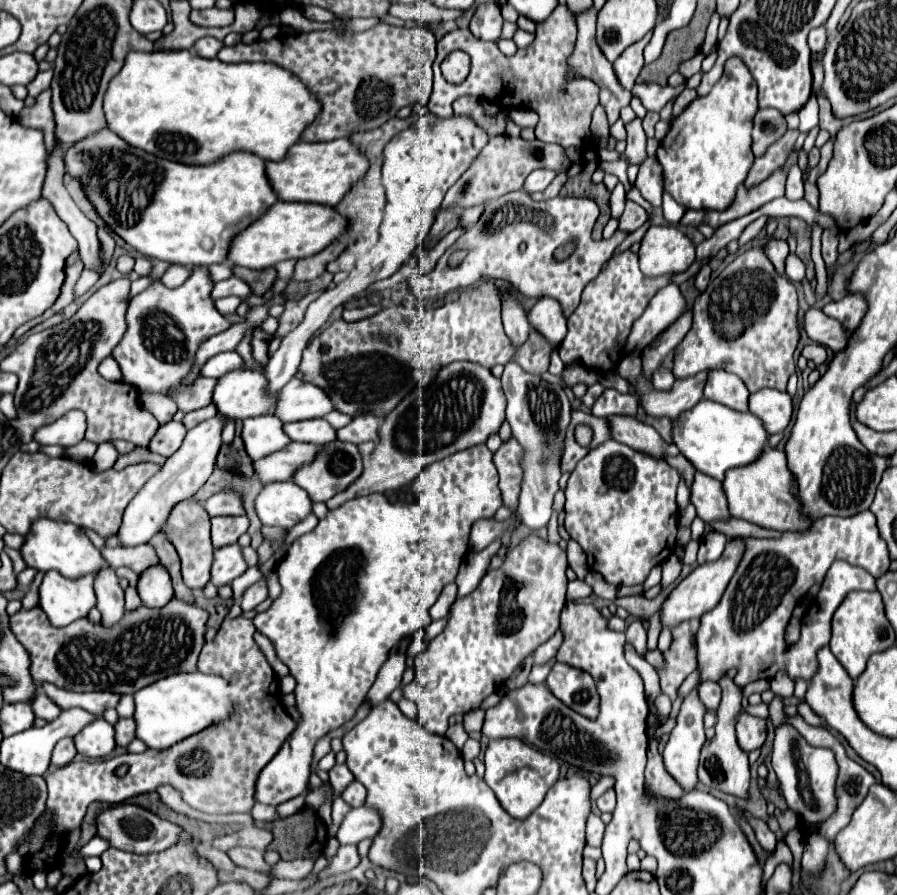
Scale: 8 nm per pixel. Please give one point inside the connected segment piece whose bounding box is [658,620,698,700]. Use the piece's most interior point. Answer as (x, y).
(680, 659)

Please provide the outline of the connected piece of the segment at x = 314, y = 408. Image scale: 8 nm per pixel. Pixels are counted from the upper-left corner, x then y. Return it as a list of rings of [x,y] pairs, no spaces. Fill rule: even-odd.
[[[296,378],[276,394],[274,402],[274,416],[282,422],[322,418],[330,410],[334,410],[332,402],[320,392],[320,388]]]

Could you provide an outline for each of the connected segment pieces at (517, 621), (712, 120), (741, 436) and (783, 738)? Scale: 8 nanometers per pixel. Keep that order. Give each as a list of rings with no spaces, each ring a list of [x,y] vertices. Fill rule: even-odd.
[[[530,534],[504,556],[498,570],[488,570],[484,574],[472,594],[458,598],[452,604],[444,630],[414,659],[414,679],[402,688],[404,696],[418,706],[418,722],[422,728],[444,736],[452,714],[466,714],[480,708],[480,702],[498,690],[526,656],[554,636],[560,626],[560,610],[566,602],[566,568],[566,552],[558,544],[550,544],[548,540]]]
[[[732,56],[724,64],[724,76],[720,82],[712,88],[712,92],[704,98],[696,98],[674,122],[668,132],[668,136],[662,140],[658,148],[658,162],[664,168],[664,190],[670,192],[680,204],[684,204],[688,210],[724,210],[728,204],[732,204],[736,196],[736,188],[740,182],[746,180],[748,168],[752,166],[752,118],[758,110],[756,104],[756,82],[752,82],[752,76],[746,68],[746,64]]]
[[[700,400],[692,410],[682,412],[672,420],[672,442],[678,446],[680,454],[692,462],[692,466],[716,480],[724,480],[724,472],[736,466],[746,466],[756,460],[766,446],[768,434],[756,416],[750,412],[736,412],[716,404],[714,400]]]
[[[790,724],[776,728],[772,768],[778,776],[782,796],[792,812],[796,812],[804,822],[818,824],[836,812],[836,776],[838,764],[830,748],[810,746]]]

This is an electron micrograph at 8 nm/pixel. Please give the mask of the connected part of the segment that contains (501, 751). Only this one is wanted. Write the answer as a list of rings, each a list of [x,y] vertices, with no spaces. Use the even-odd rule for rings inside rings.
[[[520,738],[490,740],[484,764],[486,764],[484,782],[492,788],[500,806],[514,818],[526,818],[540,806],[548,788],[558,780],[558,770],[560,770],[558,758],[528,746]]]

